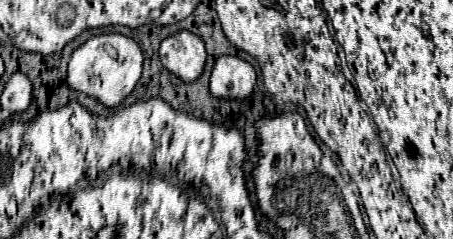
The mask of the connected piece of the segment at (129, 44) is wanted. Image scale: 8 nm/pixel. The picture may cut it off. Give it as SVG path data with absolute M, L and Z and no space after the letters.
M99 34L91 36L83 46L79 46L71 60L67 72L67 84L73 90L85 92L87 96L97 98L105 106L121 104L135 88L143 70L143 52L139 44L121 34Z

